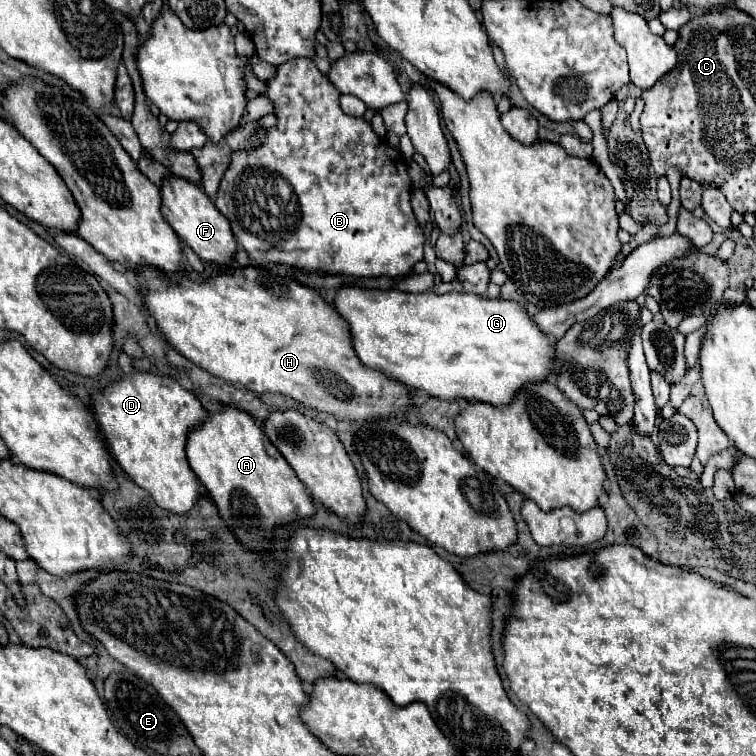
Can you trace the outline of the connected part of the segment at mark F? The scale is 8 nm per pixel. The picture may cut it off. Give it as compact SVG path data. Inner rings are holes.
M167 174L161 182L161 214L169 222L169 226L177 232L177 236L201 258L207 262L215 262L219 266L229 266L233 252L237 250L237 242L231 234L231 226L227 218L215 208L215 204L207 198L203 188L187 182L175 174Z

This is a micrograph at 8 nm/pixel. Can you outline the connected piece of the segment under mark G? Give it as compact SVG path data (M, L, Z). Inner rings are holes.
M339 286L333 308L349 324L353 350L363 364L383 372L407 388L421 390L427 396L441 400L465 398L505 406L511 402L515 390L527 382L545 380L553 370L553 344L549 344L549 338L535 326L529 314L509 300L489 300L465 292L437 294L429 290L407 294L399 290L387 292L361 286Z

